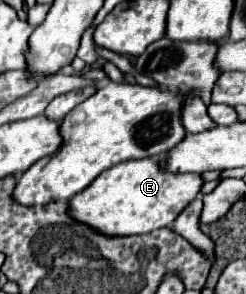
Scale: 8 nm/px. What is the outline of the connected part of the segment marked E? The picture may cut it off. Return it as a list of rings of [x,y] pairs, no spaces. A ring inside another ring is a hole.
[[[142,159],[142,161],[124,161],[124,165],[116,165],[112,169],[106,169],[100,173],[84,193],[78,193],[68,203],[68,215],[74,221],[80,221],[84,225],[92,225],[98,233],[104,233],[106,237],[130,237],[130,235],[146,235],[162,227],[170,227],[172,221],[178,217],[178,213],[200,195],[202,179],[196,173],[184,173],[184,175],[172,175],[160,167],[160,161],[154,159]]]

